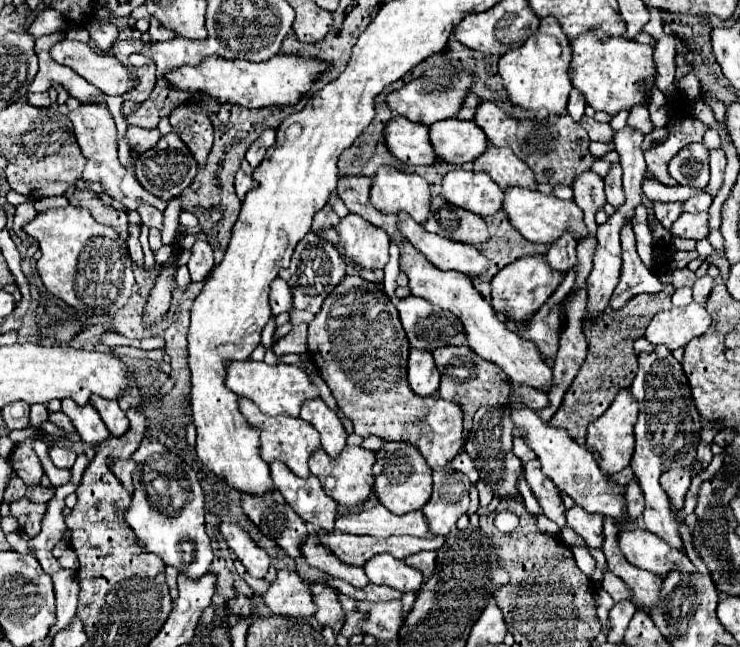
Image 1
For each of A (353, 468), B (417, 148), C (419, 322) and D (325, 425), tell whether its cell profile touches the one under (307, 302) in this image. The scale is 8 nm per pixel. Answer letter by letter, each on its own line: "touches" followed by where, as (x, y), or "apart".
A: apart
B: apart
C: apart
D: apart

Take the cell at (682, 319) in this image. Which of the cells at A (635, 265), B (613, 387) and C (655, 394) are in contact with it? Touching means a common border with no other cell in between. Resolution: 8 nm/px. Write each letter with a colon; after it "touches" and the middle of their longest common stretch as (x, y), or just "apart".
A: apart
B: touches (653, 317)
C: touches (664, 345)

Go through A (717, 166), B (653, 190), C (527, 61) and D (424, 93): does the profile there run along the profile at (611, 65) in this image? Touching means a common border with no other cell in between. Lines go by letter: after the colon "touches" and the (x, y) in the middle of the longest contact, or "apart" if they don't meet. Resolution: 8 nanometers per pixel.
A: apart
B: apart
C: touches (569, 64)
D: apart

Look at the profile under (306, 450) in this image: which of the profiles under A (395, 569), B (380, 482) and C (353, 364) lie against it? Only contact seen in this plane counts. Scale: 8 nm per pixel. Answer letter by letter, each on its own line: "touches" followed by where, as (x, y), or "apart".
A: apart
B: apart
C: apart

